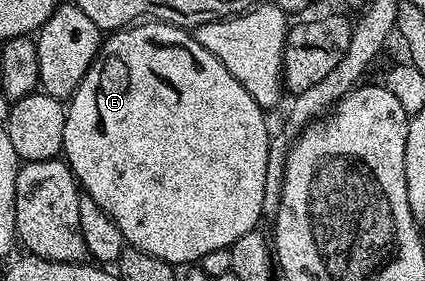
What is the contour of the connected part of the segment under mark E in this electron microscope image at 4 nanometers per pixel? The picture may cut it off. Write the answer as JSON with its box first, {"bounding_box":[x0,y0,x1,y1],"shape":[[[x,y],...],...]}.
{"bounding_box":[62,21,272,265],"shape":[[[142,21],[137,25],[131,25],[121,28],[113,33],[105,36],[104,42],[98,49],[98,58],[95,59],[92,66],[88,69],[88,73],[84,73],[84,77],[80,81],[80,85],[74,91],[74,96],[68,100],[66,107],[66,120],[64,121],[64,145],[62,146],[62,155],[64,162],[70,166],[70,171],[78,181],[78,186],[85,194],[92,197],[92,201],[96,201],[96,205],[100,205],[100,209],[104,209],[104,213],[108,213],[108,217],[112,217],[112,221],[116,221],[116,229],[120,229],[123,240],[133,250],[143,251],[152,257],[160,257],[165,263],[175,265],[197,264],[204,257],[204,253],[212,253],[212,249],[224,249],[230,247],[240,237],[244,237],[244,233],[255,230],[259,226],[258,219],[263,218],[261,205],[264,202],[264,177],[267,172],[268,149],[271,141],[272,131],[266,128],[266,119],[264,116],[264,108],[256,105],[256,101],[252,97],[252,93],[248,93],[248,89],[244,89],[244,85],[240,85],[240,81],[236,81],[236,77],[232,77],[232,73],[228,73],[228,69],[224,69],[224,65],[220,65],[220,61],[216,61],[216,57],[212,57],[212,53],[208,53],[208,49],[204,49],[204,45],[200,45],[200,41],[194,39],[193,34],[185,27],[177,27],[171,23],[160,23],[157,21]]]}

